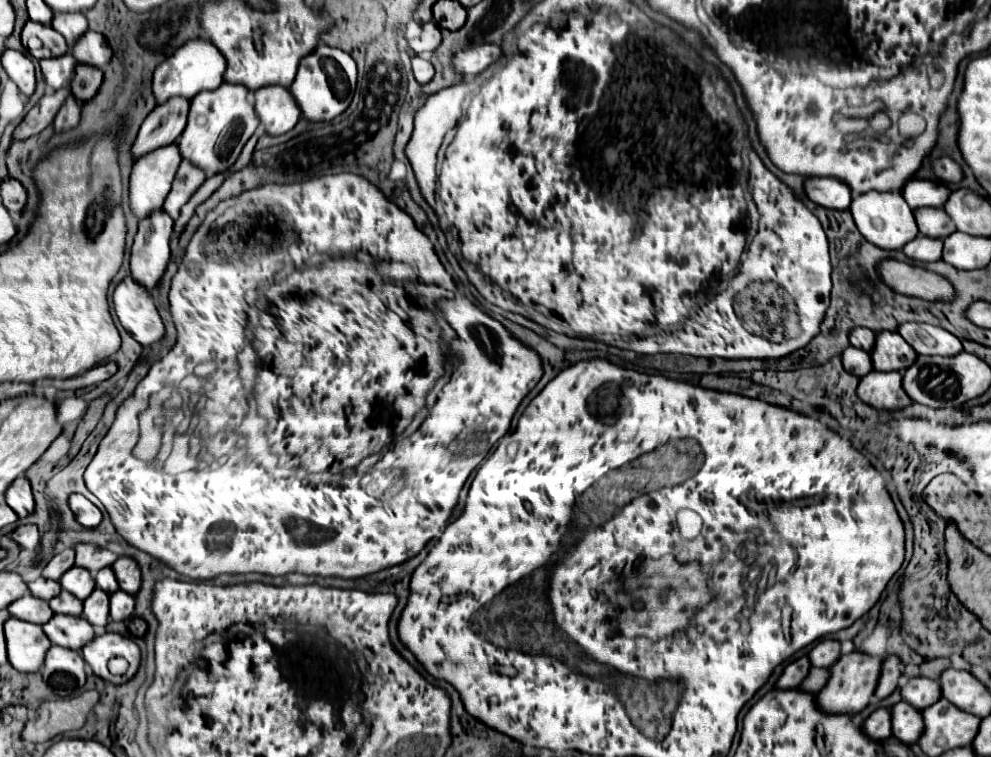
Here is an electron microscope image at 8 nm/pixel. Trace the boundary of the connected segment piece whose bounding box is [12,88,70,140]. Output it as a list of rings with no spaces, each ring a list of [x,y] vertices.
[[[70,88],[60,90],[48,90],[42,100],[26,114],[26,118],[20,122],[20,126],[14,130],[12,140],[28,140],[30,136],[40,134],[46,126],[52,124],[56,112],[60,110],[60,104],[70,94]]]

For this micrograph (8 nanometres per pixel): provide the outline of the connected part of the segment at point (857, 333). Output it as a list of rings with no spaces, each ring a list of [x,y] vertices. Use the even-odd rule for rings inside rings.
[[[854,328],[850,332],[850,344],[860,348],[860,350],[866,350],[870,352],[874,348],[874,340],[876,340],[876,334],[868,328]]]

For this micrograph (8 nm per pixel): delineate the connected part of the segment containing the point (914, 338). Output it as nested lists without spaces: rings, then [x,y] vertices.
[[[908,322],[898,328],[898,334],[918,352],[918,354],[936,354],[936,356],[956,356],[960,354],[962,342],[946,332],[944,328]]]

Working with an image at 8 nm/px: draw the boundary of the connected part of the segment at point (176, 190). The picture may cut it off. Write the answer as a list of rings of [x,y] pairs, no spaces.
[[[182,160],[172,190],[168,194],[168,198],[164,200],[164,210],[176,220],[180,214],[180,208],[192,198],[192,194],[200,188],[200,184],[206,180],[206,176],[190,162],[190,160]]]

